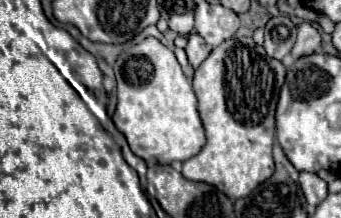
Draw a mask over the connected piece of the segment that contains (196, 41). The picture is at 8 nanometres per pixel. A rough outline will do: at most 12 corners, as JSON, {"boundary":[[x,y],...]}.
{"boundary":[[189,34],[185,48],[193,68],[211,54],[211,46],[199,36]]}

